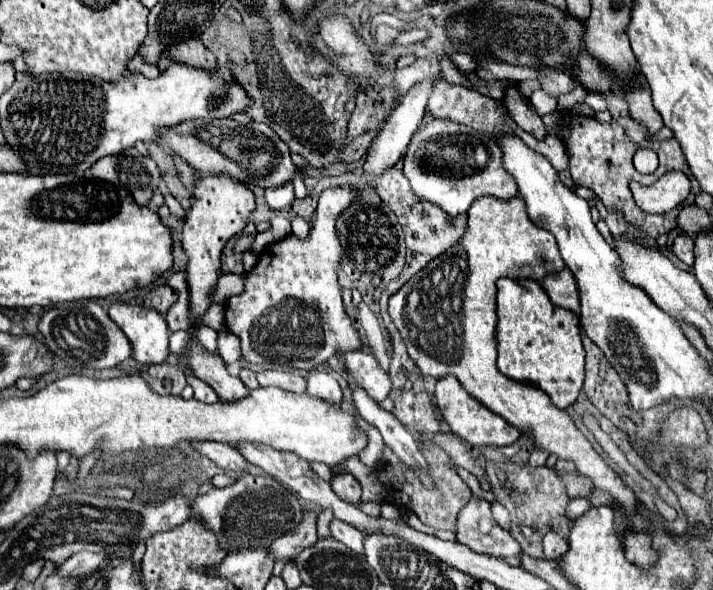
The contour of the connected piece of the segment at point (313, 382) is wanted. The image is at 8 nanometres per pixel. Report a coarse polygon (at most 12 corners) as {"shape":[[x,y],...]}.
{"shape":[[325,371],[307,375],[307,393],[341,401],[337,379]]}

